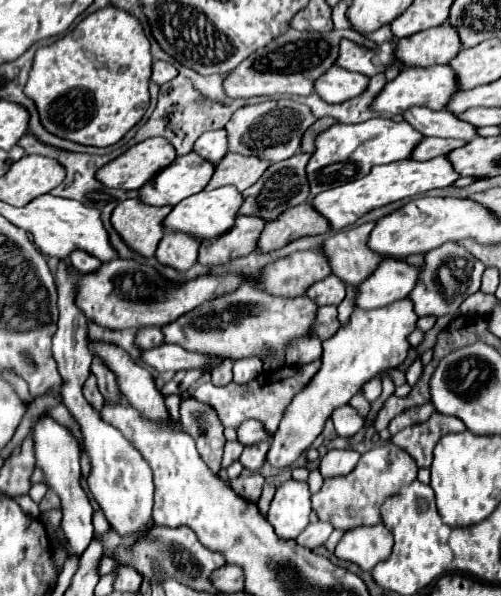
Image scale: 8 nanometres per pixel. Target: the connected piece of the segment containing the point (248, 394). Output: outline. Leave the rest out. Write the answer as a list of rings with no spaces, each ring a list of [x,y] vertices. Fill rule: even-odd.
[[[313,361],[313,363],[307,363],[307,365],[301,365],[301,367],[291,367],[291,365],[285,365],[277,371],[271,371],[271,379],[267,381],[267,375],[261,375],[261,379],[253,379],[251,383],[245,383],[245,385],[237,385],[237,383],[229,383],[229,385],[223,385],[223,387],[215,387],[213,383],[203,383],[195,389],[193,397],[203,401],[203,403],[209,403],[219,419],[223,421],[225,427],[239,427],[243,421],[247,419],[259,419],[265,423],[265,429],[271,433],[277,429],[279,421],[283,419],[283,411],[287,411],[291,399],[303,389],[307,387],[307,381],[311,381],[311,377],[319,371],[319,365],[321,361]]]

